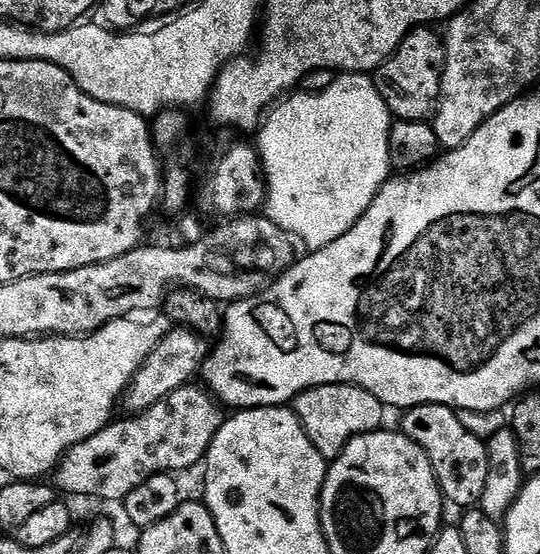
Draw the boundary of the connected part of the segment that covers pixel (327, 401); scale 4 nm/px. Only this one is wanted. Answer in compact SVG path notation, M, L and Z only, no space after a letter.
M321 385L315 389L306 389L294 398L292 408L308 439L312 439L312 447L320 451L327 463L335 461L353 437L383 428L382 401L376 399L376 395L372 395L367 389L361 389L359 385Z

